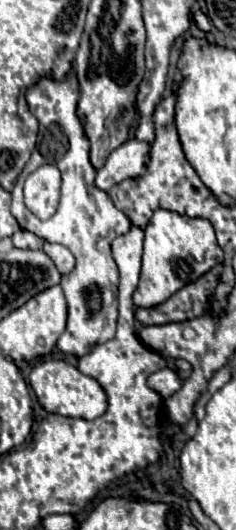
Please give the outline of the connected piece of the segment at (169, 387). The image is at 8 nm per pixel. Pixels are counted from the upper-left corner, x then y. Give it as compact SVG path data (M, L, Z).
M164 367L164 369L160 369L160 371L156 371L156 373L152 373L148 377L148 387L158 391L166 399L166 397L174 395L182 387L182 381L178 379L178 375L172 369Z

